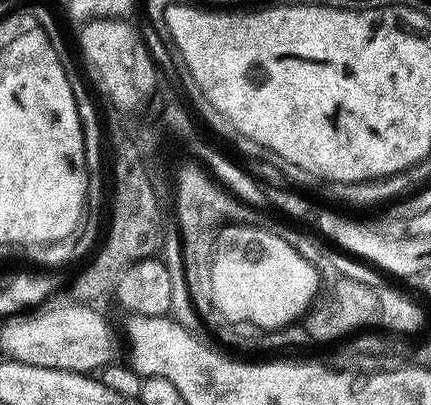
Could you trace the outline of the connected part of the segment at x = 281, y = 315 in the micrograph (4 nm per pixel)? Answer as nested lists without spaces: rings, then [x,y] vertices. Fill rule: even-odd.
[[[264,225],[223,228],[211,264],[209,292],[216,310],[225,320],[252,322],[259,329],[295,324],[313,306],[322,287],[314,264],[303,259],[275,230],[267,231]]]

